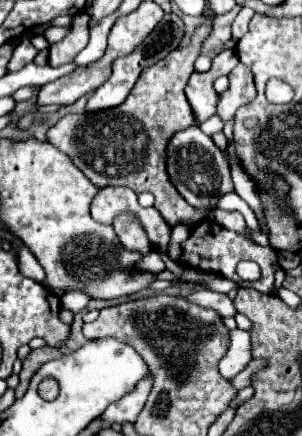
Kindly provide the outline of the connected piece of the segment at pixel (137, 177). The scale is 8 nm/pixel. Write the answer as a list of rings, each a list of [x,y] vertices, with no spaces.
[[[210,24],[200,26],[188,48],[172,50],[164,60],[148,66],[130,90],[128,98],[116,106],[116,110],[102,110],[90,116],[86,112],[66,114],[46,134],[48,142],[54,144],[60,152],[68,154],[74,166],[80,168],[96,186],[126,186],[136,194],[154,194],[154,208],[170,226],[176,226],[178,220],[190,220],[192,224],[198,224],[204,218],[204,214],[196,212],[168,182],[164,156],[172,134],[194,124],[184,88],[190,74],[194,72],[194,60],[200,56],[202,42],[208,38],[208,34]]]

